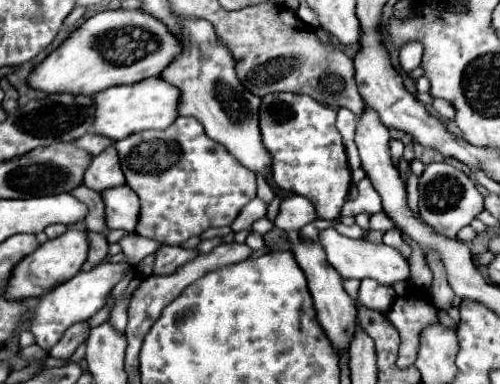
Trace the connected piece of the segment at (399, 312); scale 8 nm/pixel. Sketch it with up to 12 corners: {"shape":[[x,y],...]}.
{"shape":[[419,294],[399,296],[385,318],[399,330],[399,368],[415,364],[419,334],[437,308]]}

